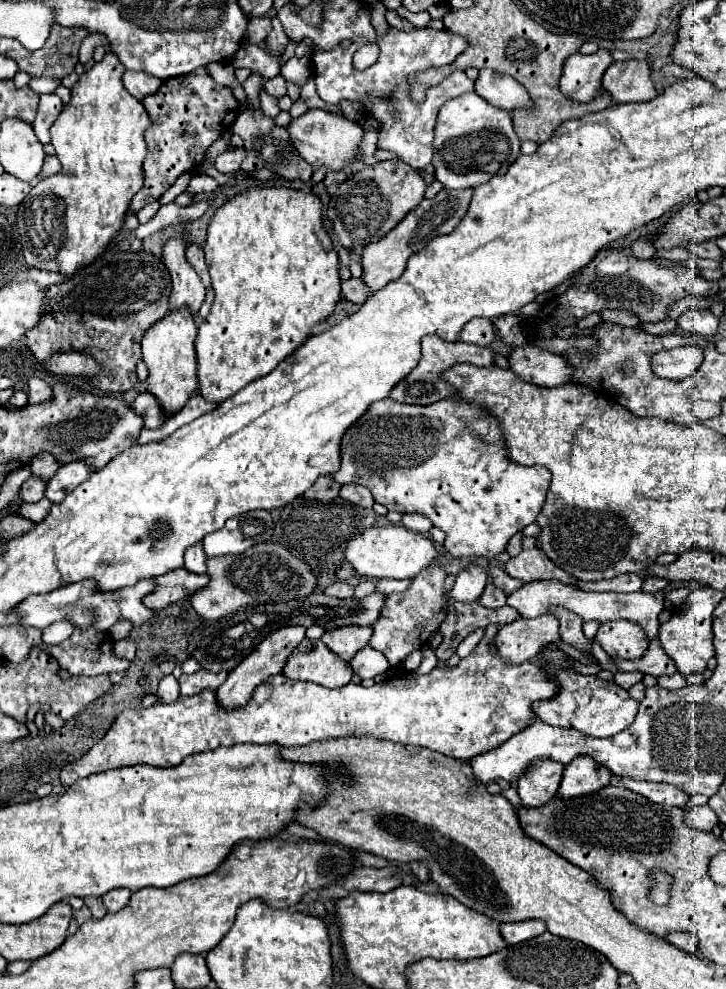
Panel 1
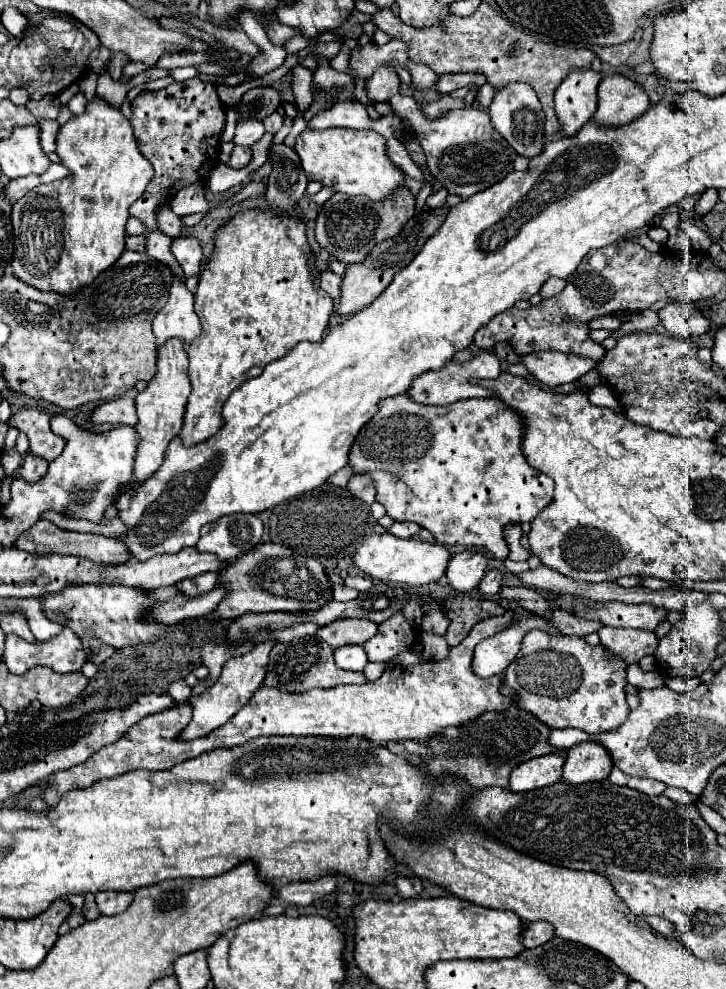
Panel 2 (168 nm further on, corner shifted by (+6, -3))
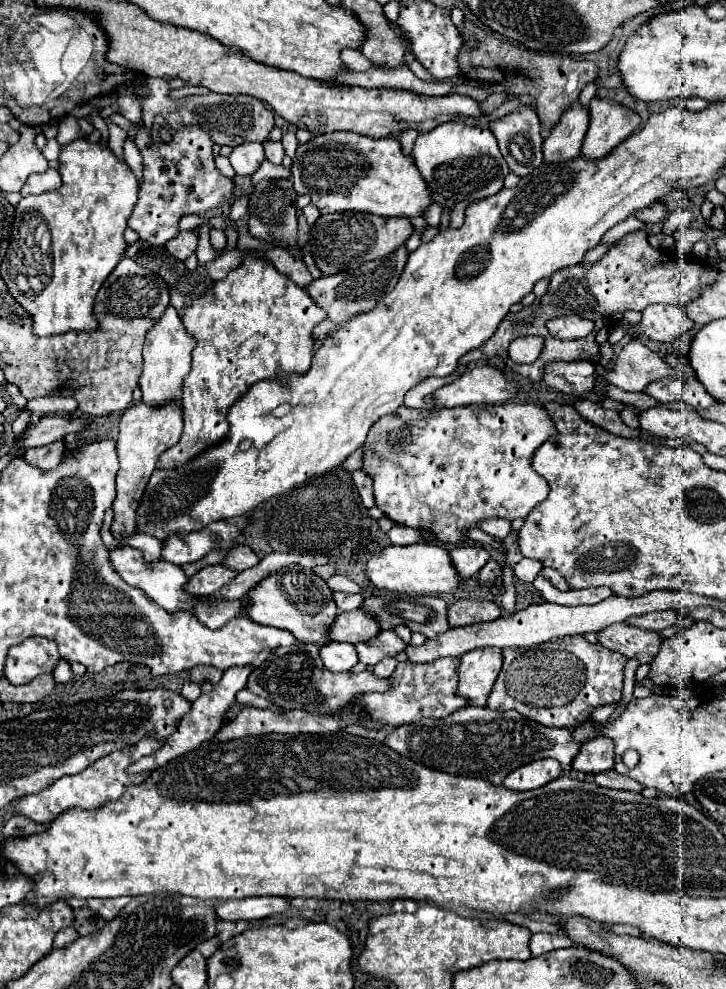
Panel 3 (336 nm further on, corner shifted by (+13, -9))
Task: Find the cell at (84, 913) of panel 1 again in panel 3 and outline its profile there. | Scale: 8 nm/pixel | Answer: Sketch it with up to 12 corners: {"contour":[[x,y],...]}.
{"contour":[[72,926],[60,930],[54,946],[66,946],[78,938]]}

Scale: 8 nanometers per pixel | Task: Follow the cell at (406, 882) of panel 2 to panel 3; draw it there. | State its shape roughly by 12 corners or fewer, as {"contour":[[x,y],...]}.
{"contour":[[410,898],[392,902],[394,912],[416,912],[420,904]]}

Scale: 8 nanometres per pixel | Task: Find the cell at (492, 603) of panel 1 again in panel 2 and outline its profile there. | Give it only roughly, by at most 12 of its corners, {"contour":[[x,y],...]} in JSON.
{"contour":[[499,568],[485,572],[479,592],[493,596],[501,588],[503,572]]}

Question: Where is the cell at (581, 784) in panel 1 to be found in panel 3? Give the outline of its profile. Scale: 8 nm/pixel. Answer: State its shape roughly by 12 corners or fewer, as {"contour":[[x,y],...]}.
{"contour":[[584,742],[572,770],[584,776],[614,768],[612,742]]}

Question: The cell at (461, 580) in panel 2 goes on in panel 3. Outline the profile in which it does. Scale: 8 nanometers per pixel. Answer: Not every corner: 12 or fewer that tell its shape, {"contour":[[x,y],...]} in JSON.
{"contour":[[460,546],[450,558],[460,580],[482,570],[490,554],[482,546]]}

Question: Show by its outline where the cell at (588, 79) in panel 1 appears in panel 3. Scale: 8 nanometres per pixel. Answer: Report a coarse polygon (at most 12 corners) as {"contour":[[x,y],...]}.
{"contour":[[578,100],[544,140],[544,160],[576,158],[588,130]]}

